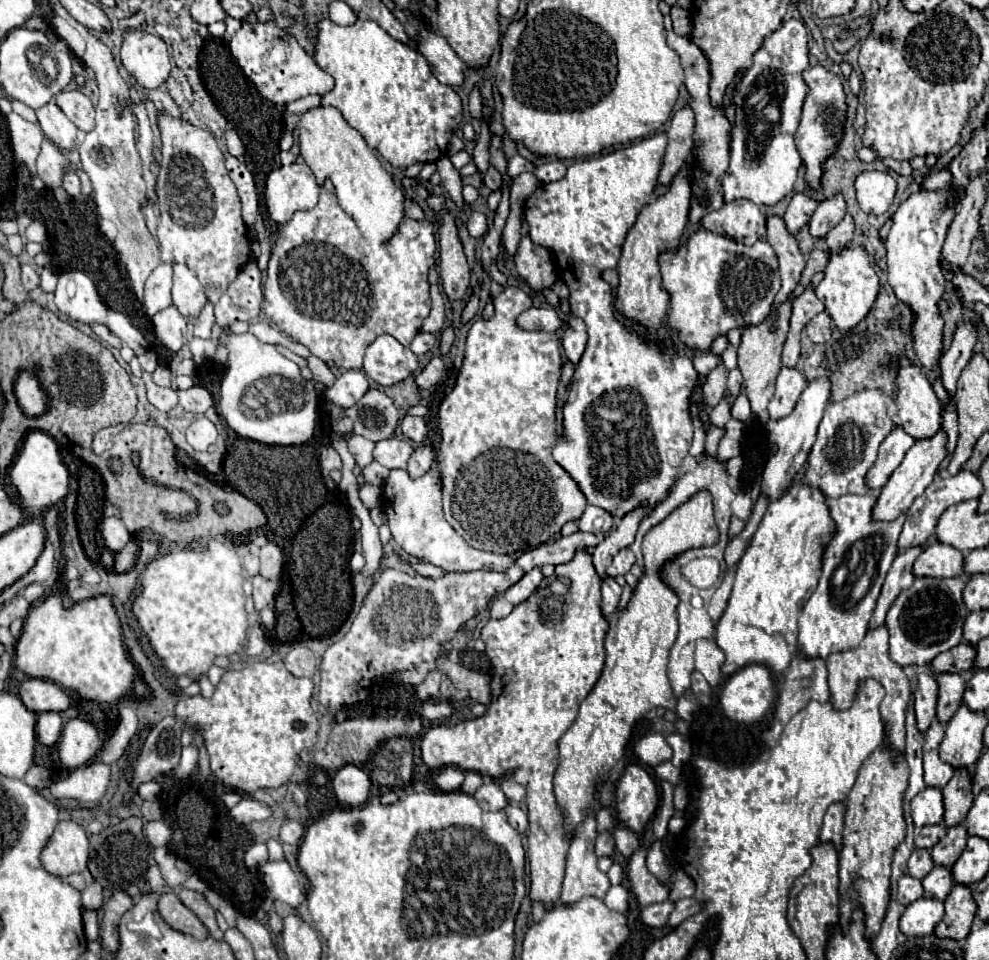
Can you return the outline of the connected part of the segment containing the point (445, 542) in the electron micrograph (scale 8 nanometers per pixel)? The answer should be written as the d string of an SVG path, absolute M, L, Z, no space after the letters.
M435 467L415 481L407 477L407 471L393 469L385 483L383 493L385 493L383 509L389 517L393 539L411 557L427 561L435 567L441 567L443 571L477 571L477 569L503 571L513 563L507 555L493 555L493 553L483 553L483 551L473 549L445 521L443 509L441 509L441 473Z

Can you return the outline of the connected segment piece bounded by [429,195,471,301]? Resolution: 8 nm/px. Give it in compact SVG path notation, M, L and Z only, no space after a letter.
M429 197L429 207L439 213L441 225L439 225L439 275L441 275L441 285L443 293L447 299L457 301L463 299L463 295L469 289L469 265L463 253L463 245L455 227L455 221L445 207L443 197Z

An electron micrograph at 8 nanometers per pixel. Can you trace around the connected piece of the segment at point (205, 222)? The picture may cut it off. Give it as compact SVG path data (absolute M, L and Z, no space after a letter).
M159 113L159 129L163 139L163 159L157 175L157 197L161 211L157 237L161 243L161 259L191 265L207 291L207 299L215 303L251 257L249 239L245 237L247 227L241 219L241 201L237 195L237 187L225 169L225 155L221 153L209 131L203 131L187 121L173 119L167 113Z

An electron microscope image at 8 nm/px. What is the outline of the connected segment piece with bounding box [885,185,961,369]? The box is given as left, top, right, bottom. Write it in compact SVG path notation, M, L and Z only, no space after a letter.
M947 185L939 191L919 189L911 193L895 211L893 225L885 239L887 247L887 265L889 265L889 285L901 301L907 301L915 309L915 351L923 367L933 369L939 363L941 355L941 335L943 335L943 317L939 315L937 303L945 291L945 277L939 265L941 247L947 235L947 229L957 215L961 203L961 191L953 185Z

